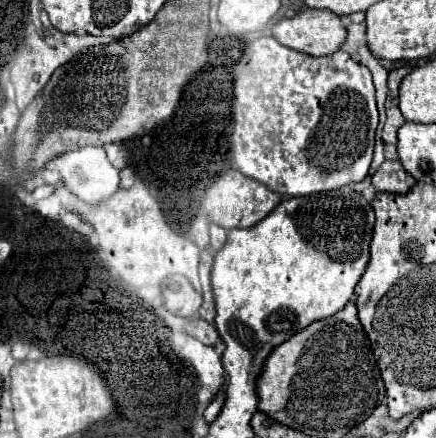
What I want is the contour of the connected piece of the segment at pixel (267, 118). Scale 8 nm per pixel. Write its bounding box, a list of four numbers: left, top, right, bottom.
[230,36,378,196]

